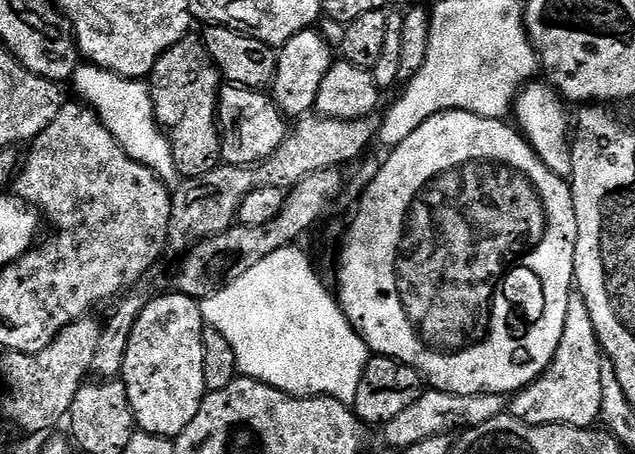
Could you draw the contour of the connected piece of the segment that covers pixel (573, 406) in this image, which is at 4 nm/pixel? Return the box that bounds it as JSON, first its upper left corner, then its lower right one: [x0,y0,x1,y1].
[510,293,602,428]

